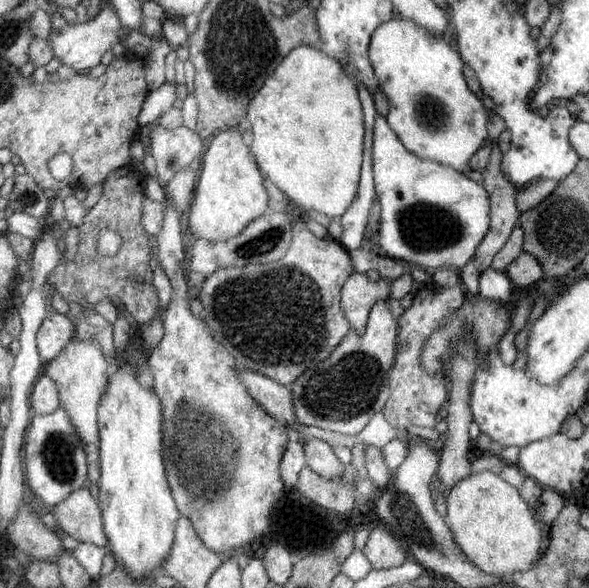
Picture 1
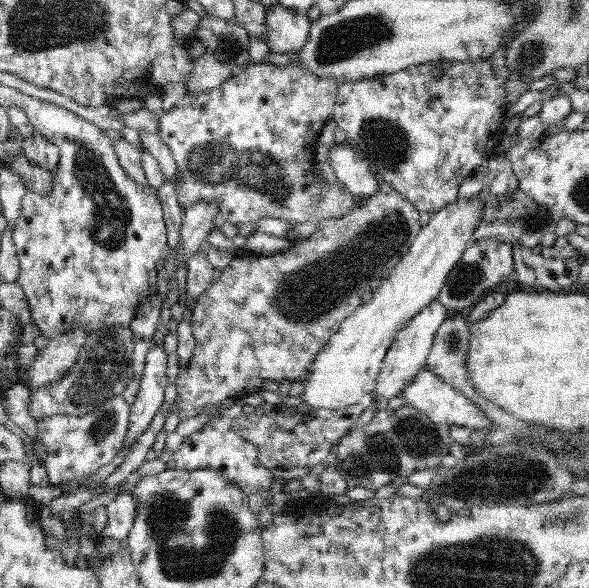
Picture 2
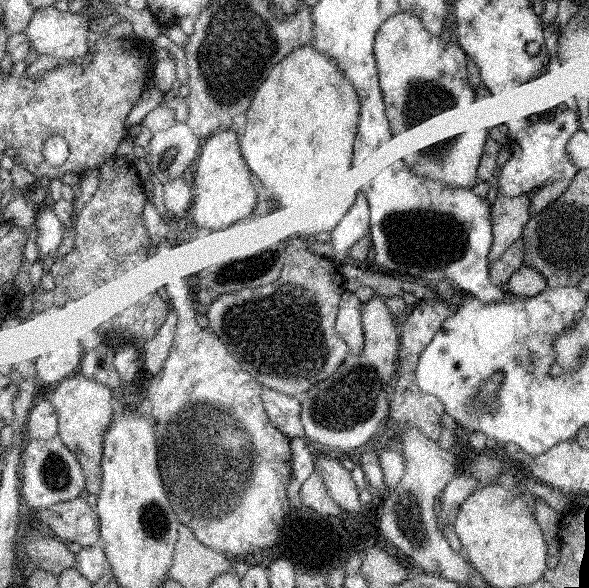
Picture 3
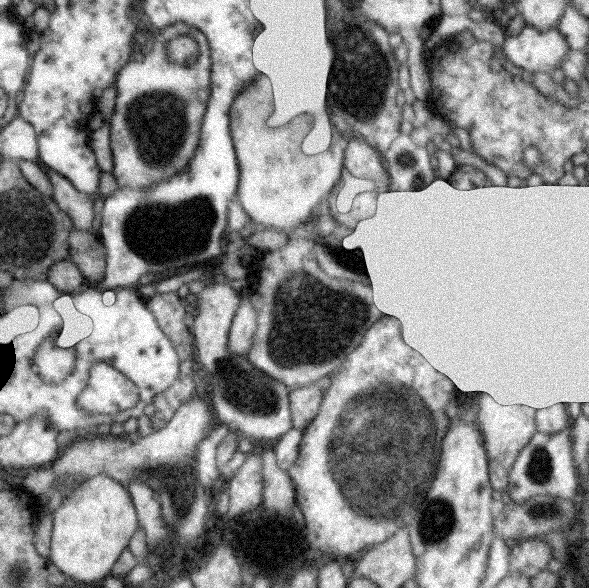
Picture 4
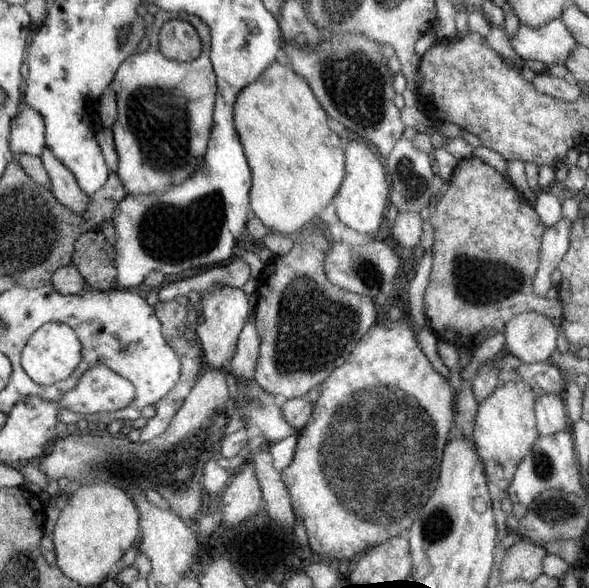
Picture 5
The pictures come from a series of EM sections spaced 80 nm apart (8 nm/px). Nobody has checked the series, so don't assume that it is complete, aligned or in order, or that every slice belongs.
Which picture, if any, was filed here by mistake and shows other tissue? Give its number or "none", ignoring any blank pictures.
2

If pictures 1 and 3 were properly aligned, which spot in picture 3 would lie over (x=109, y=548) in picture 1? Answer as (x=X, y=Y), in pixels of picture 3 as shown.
(x=109, y=553)

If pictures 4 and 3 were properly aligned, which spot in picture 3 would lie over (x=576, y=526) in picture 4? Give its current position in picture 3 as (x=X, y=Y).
(x=13, y=530)

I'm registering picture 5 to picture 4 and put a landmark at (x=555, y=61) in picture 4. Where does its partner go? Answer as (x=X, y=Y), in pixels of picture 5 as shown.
(x=550, y=50)

